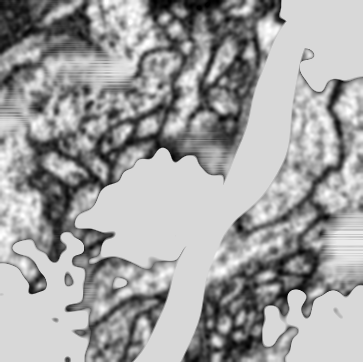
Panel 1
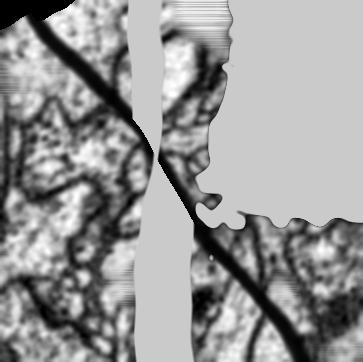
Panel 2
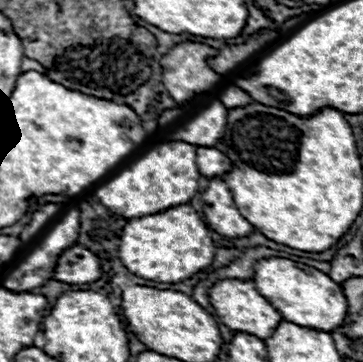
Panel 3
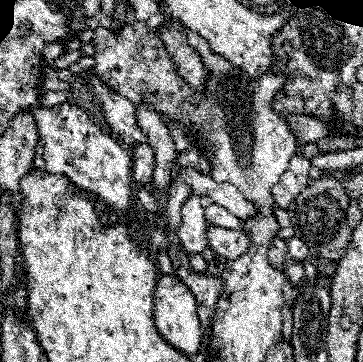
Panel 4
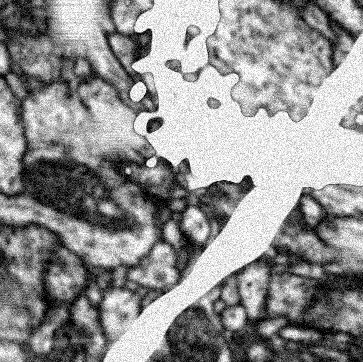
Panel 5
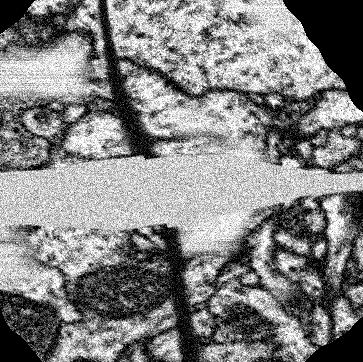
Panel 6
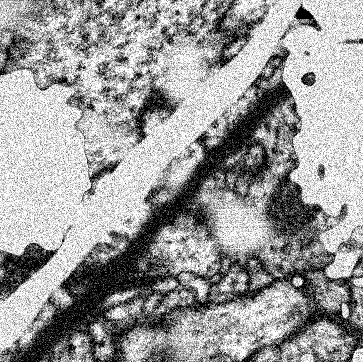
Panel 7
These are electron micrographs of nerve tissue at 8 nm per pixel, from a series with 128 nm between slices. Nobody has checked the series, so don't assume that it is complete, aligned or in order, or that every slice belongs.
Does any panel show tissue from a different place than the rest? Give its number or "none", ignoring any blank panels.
3

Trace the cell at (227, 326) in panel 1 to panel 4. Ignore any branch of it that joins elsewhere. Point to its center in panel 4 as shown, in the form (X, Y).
(298, 250)

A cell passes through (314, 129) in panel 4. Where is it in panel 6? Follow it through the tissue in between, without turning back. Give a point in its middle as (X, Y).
(173, 344)

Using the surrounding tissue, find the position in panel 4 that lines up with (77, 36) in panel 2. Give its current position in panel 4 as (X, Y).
(133, 347)

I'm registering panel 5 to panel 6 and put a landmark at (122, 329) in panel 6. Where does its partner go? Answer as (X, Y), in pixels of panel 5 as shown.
(22, 209)

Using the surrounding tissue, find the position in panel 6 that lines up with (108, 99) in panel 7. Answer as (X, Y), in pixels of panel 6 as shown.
(175, 48)

